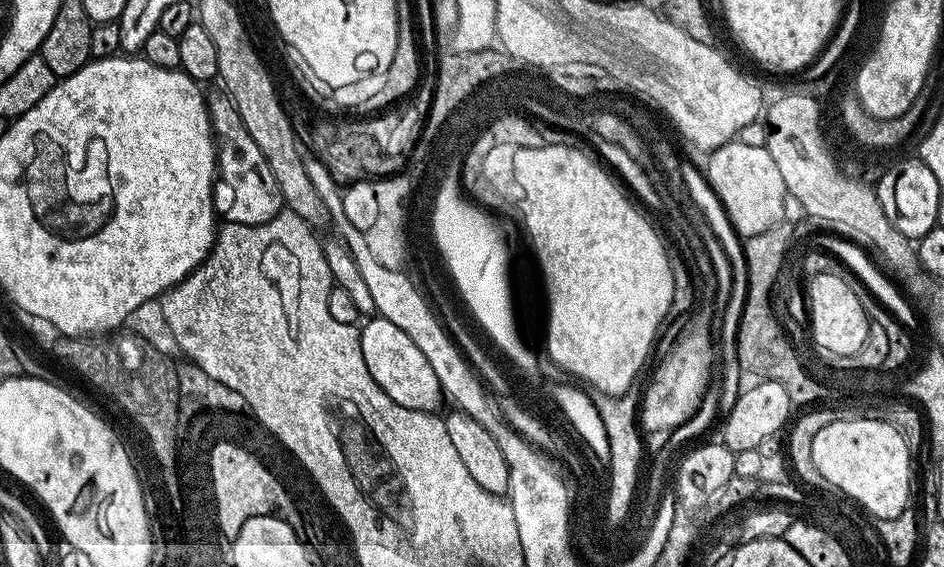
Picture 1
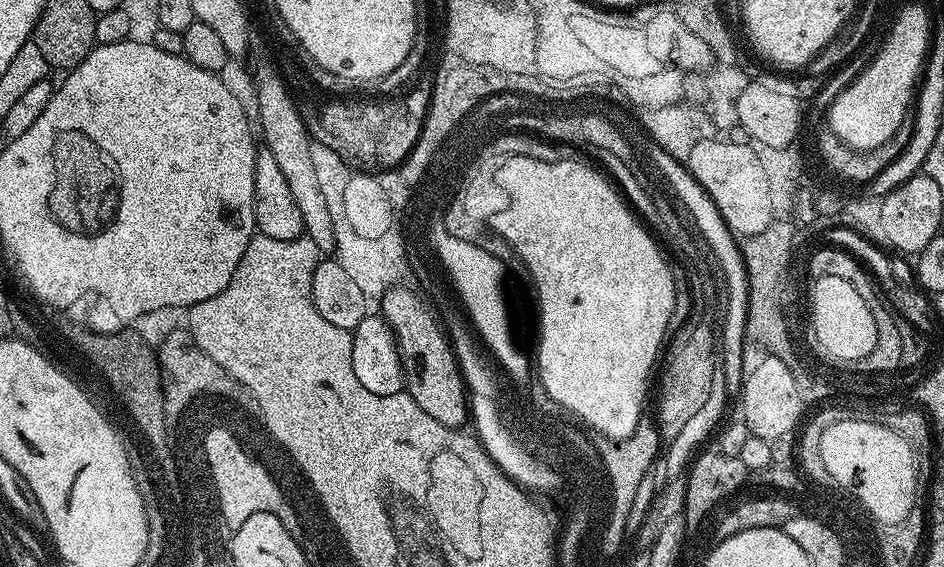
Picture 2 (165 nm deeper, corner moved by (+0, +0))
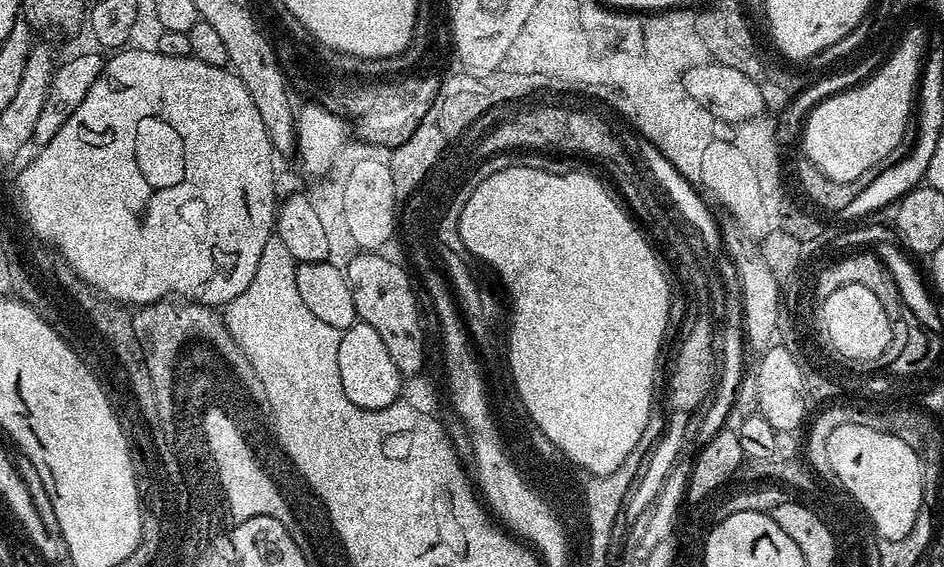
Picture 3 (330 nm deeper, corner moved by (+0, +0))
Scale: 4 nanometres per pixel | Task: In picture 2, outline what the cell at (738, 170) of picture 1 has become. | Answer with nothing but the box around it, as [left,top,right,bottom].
[687,142,770,232]

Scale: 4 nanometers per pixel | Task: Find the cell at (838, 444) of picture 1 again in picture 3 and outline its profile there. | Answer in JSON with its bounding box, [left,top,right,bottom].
[826,424,923,539]

